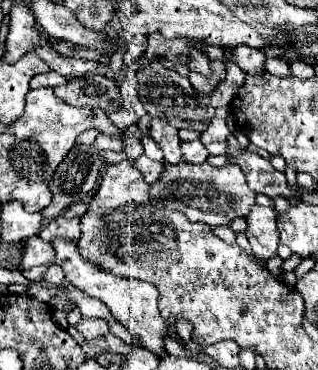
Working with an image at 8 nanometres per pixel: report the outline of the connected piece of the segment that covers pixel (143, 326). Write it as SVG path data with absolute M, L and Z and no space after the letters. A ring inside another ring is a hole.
M61 237L53 239L53 249L55 249L55 259L53 263L57 263L63 273L65 273L65 281L69 285L73 285L75 289L83 291L85 295L89 297L95 297L99 301L103 301L111 315L123 323L135 337L139 337L147 349L151 349L153 353L163 353L163 341L161 337L165 335L165 321L161 319L159 315L159 309L157 309L157 289L153 283L145 283L145 281L137 281L137 279L129 279L129 277L119 277L119 275L113 275L111 271L99 267L97 263L91 263L87 261L81 251L79 251L79 245L75 241L65 241Z

